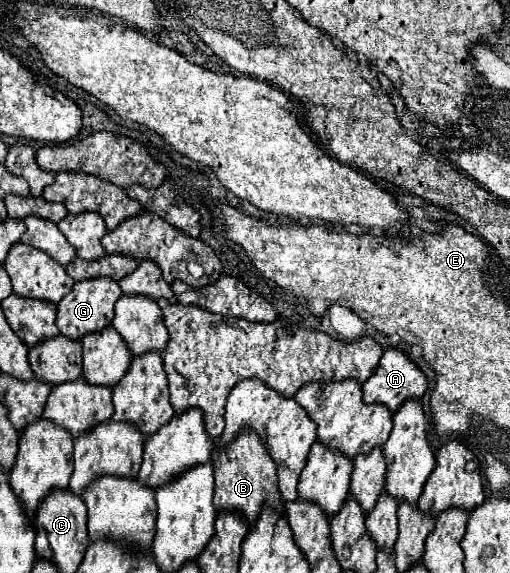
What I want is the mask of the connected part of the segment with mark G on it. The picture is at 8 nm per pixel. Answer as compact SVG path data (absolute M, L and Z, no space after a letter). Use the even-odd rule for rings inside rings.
M97 276L95 280L83 280L83 282L75 282L73 290L57 304L57 326L59 332L81 340L85 334L107 328L113 320L113 304L119 300L121 296L121 288L117 280L111 280L107 276Z

